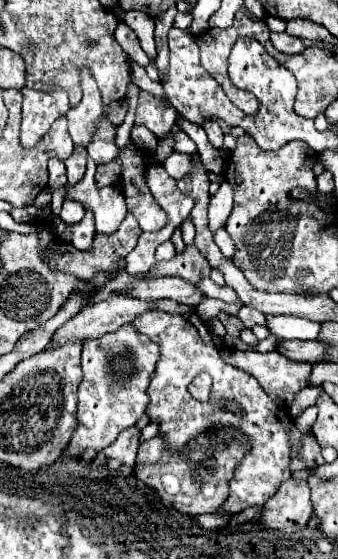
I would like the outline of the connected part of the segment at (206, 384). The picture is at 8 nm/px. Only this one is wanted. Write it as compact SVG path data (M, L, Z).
M196 374L196 378L190 382L188 392L198 400L198 402L208 402L210 400L210 390L212 390L212 378L210 374Z

